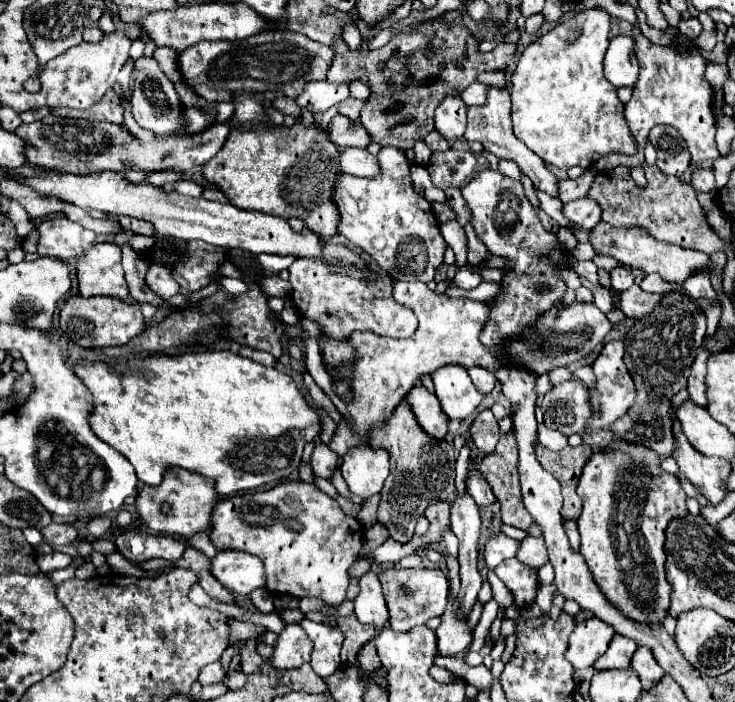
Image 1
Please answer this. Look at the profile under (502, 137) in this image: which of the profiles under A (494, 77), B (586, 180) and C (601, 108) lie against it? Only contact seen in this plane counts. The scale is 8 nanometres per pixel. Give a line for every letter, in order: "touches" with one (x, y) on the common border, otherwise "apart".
A: touches (497, 86)
B: touches (558, 188)
C: touches (517, 137)

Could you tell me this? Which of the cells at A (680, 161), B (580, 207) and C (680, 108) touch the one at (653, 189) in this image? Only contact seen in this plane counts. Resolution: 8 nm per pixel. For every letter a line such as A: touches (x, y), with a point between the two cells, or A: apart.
A: touches (666, 173)
B: touches (598, 205)
C: touches (615, 167)

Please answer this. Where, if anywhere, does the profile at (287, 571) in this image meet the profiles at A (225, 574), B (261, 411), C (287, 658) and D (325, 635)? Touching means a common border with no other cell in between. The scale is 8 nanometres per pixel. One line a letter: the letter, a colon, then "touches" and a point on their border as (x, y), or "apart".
A: touches (251, 554)
B: touches (235, 493)
C: apart
D: apart

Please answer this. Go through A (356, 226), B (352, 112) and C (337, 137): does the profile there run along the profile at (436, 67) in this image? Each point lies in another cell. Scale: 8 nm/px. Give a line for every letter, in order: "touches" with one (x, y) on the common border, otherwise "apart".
A: touches (394, 147)
B: touches (360, 111)
C: touches (365, 129)

